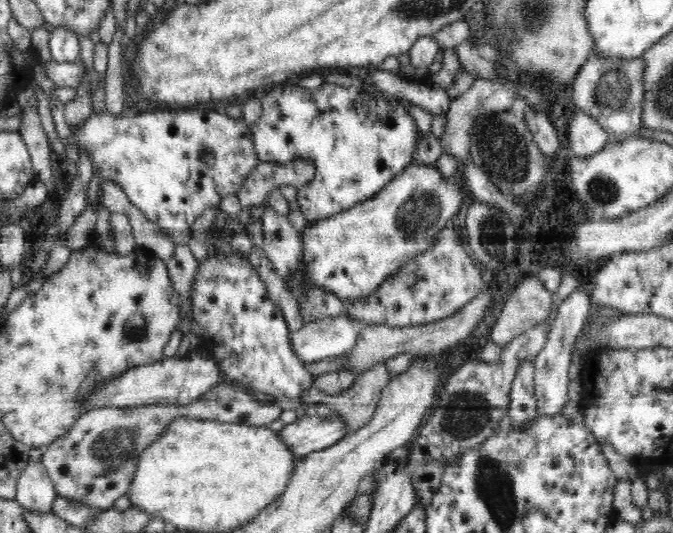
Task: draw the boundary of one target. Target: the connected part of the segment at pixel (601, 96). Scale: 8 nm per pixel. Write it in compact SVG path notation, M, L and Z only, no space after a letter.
M590 55L575 76L575 80L571 85L575 106L584 111L586 115L594 117L594 120L606 130L610 141L616 142L636 136L634 132L641 126L642 104L644 104L646 93L644 68L646 68L646 63L644 63L644 57L642 56L632 57L631 59L626 59L626 57L614 59L612 57Z

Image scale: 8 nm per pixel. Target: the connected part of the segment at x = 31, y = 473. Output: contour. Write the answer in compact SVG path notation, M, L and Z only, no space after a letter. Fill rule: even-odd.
M30 460L17 480L15 500L29 513L53 512L58 495L40 460Z

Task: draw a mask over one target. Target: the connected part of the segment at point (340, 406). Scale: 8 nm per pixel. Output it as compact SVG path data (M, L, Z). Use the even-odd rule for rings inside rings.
M380 361L373 367L363 370L354 379L354 382L347 388L347 390L343 390L335 395L328 395L320 391L320 389L314 387L314 384L312 384L307 391L301 392L299 398L302 403L311 402L314 405L320 403L328 404L332 409L336 410L338 413L340 413L340 415L342 415L342 419L346 421L347 425L346 436L350 436L350 434L354 434L354 431L358 430L358 428L366 426L366 422L370 420L370 417L376 410L381 390L389 383L390 379L390 372L388 372L386 363L384 361Z

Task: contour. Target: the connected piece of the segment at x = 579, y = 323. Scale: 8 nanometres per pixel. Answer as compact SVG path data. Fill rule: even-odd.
M575 275L579 280L579 287L561 302L557 308L556 318L551 323L546 344L535 356L534 384L535 397L537 398L537 411L546 415L555 415L562 412L568 398L568 384L571 378L568 377L568 368L572 360L571 348L581 330L589 310L592 306L591 296L582 287L581 276Z

